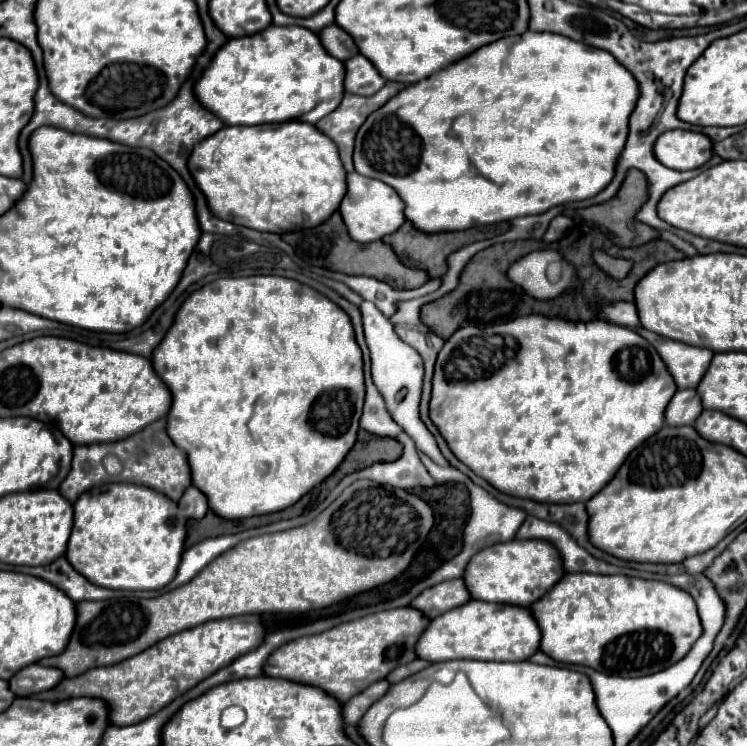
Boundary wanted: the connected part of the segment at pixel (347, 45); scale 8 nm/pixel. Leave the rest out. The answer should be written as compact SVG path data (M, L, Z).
M336 23L324 27L324 31L320 31L320 39L322 39L324 49L340 61L348 61L358 53L354 39L342 27L338 27Z

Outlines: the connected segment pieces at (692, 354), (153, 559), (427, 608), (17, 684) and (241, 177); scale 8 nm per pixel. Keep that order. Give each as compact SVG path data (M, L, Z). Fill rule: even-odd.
M638 331L644 339L648 339L656 351L660 353L660 357L664 359L670 375L676 381L678 389L696 389L700 379L704 377L714 351L704 349L704 347L692 347L692 345L684 345L680 341L672 341L668 337L660 337L652 331Z
M106 483L78 497L66 559L88 581L110 589L162 589L176 577L188 517L178 503L134 483Z
M452 579L452 581L444 581L438 583L426 591L422 591L414 601L412 607L420 609L426 617L434 619L454 607L460 607L464 603L468 603L472 599L464 579Z
M28 665L20 673L16 673L9 680L9 687L18 697L30 696L40 691L48 691L56 687L64 679L62 671L56 671L56 667L44 667L44 665Z
M302 121L252 127L226 125L216 135L194 145L188 167L198 187L206 195L210 211L218 219L278 235L284 231L300 231L324 223L334 211L338 211L342 195L346 195L346 171L340 163L340 155L336 155L336 143L332 143L328 135L320 135L314 125Z

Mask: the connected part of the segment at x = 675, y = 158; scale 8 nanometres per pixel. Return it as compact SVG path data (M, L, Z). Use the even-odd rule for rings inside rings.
M674 129L660 135L654 149L656 149L656 159L662 161L664 165L688 171L702 167L714 155L712 145L714 145L712 139L704 133Z

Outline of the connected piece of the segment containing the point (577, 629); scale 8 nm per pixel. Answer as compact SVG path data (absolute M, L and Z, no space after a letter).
M568 573L530 609L538 625L542 627L540 651L560 663L586 665L602 673L620 677L640 677L664 671L672 663L678 663L704 631L698 617L696 601L688 595L688 591L664 581L642 577Z

